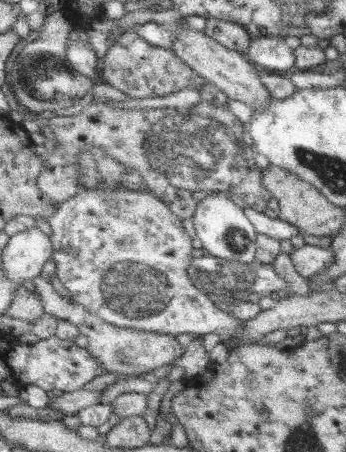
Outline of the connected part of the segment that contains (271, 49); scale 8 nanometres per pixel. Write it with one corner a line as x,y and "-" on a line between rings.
254,37
247,49
250,62
256,68
272,73
293,71
293,53
281,37

